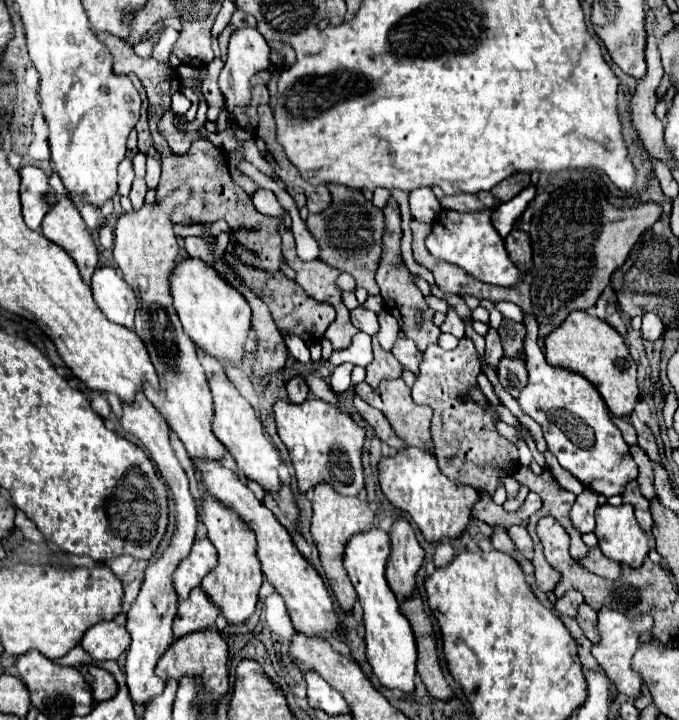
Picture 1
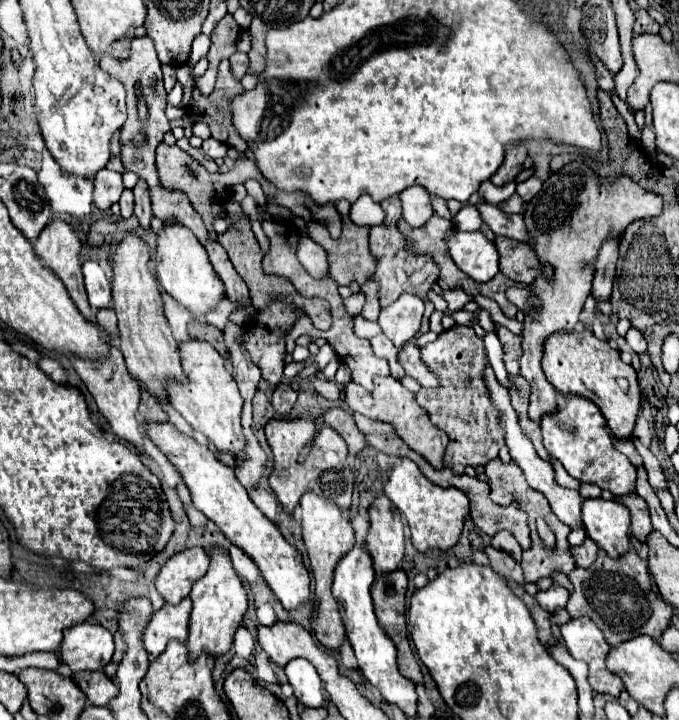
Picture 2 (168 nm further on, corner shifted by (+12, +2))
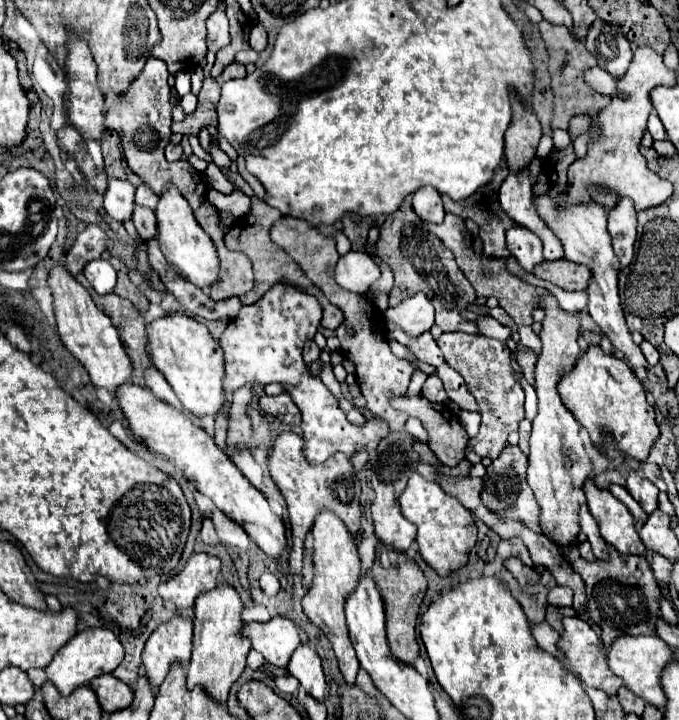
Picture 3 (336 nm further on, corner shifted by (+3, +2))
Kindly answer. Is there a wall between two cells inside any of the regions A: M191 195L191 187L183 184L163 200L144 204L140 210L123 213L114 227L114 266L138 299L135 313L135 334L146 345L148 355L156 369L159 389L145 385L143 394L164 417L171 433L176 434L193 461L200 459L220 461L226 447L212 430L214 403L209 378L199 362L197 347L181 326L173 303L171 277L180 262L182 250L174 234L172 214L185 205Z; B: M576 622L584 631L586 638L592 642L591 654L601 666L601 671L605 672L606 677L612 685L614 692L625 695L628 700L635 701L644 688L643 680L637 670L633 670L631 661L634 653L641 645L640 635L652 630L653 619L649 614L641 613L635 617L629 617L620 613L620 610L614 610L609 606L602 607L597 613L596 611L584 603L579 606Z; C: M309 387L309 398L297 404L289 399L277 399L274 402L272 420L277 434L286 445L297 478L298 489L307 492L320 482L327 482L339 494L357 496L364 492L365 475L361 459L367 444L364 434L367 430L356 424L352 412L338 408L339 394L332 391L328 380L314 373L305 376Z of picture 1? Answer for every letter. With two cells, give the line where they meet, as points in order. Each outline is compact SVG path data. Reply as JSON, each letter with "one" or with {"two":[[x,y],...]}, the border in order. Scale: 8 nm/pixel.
{"A":"one","B":{"two":[[597,613],[597,629],[600,638],[593,645]]},"C":{"two":[[309,395],[311,394],[337,404]]}}

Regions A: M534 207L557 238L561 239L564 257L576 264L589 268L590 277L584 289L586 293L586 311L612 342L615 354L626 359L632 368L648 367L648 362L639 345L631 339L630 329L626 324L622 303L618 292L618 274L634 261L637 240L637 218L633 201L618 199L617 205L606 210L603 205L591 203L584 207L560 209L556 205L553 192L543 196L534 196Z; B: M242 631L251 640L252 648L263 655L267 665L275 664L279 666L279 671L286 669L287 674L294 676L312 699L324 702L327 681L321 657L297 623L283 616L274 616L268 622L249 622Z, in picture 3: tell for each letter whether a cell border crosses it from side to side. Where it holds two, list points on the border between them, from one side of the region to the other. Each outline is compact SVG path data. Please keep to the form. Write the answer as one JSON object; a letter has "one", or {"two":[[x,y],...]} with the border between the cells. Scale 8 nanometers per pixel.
{"A":{"two":[[608,210],[607,230],[613,253],[617,258],[620,268]]},"B":{"two":[[308,642],[304,642],[290,656],[286,668]]}}

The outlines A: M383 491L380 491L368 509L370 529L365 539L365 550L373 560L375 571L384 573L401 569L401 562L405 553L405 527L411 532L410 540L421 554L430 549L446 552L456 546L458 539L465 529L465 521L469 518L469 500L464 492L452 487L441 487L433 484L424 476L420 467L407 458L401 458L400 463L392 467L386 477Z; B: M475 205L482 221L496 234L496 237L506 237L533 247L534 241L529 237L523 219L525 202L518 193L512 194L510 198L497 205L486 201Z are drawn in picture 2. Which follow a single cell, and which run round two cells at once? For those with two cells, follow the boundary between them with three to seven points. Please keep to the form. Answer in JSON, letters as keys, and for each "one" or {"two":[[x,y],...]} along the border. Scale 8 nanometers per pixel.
{"A":{"two":[[383,491],[399,511],[406,525]]},"B":{"two":[[497,204],[508,213],[522,215]]}}

